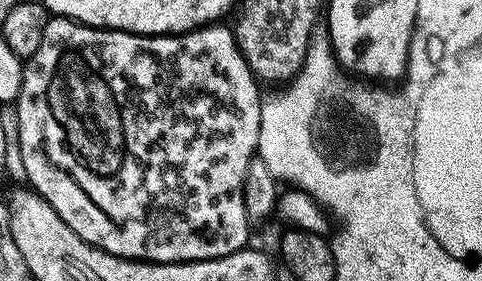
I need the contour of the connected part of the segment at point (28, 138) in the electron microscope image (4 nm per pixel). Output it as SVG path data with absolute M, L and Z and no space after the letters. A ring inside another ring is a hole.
M51 16L50 22L44 27L44 43L40 43L36 55L32 55L25 62L24 83L20 87L20 95L16 102L19 113L20 150L23 156L24 170L27 172L25 180L28 182L29 188L39 193L58 212L60 219L64 219L64 223L68 223L68 227L72 227L72 231L76 231L76 235L80 235L80 239L84 239L117 257L130 257L133 261L153 261L159 265L172 265L183 261L207 261L224 255L232 255L236 251L247 248L249 241L246 240L249 239L250 229L252 229L252 223L246 217L244 211L242 184L244 183L248 163L258 152L258 140L260 139L260 111L262 110L264 97L263 94L258 94L257 84L259 85L259 82L250 69L249 63L242 57L233 32L227 26L225 29L222 23L214 23L209 27L200 29L191 29L188 33L177 35L143 35L140 33L125 33L119 29L93 29L91 25L79 25L78 22L67 17Z

